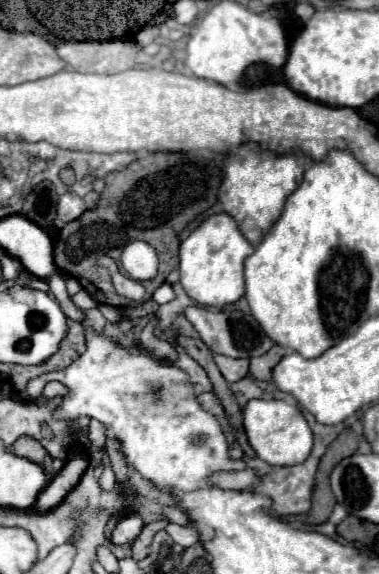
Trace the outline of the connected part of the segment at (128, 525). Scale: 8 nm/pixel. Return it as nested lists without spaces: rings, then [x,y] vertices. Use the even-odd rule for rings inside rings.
[[[129,511],[124,517],[121,517],[114,528],[114,534],[112,534],[114,544],[134,542],[143,529],[140,527],[141,521],[139,515],[133,511]]]

